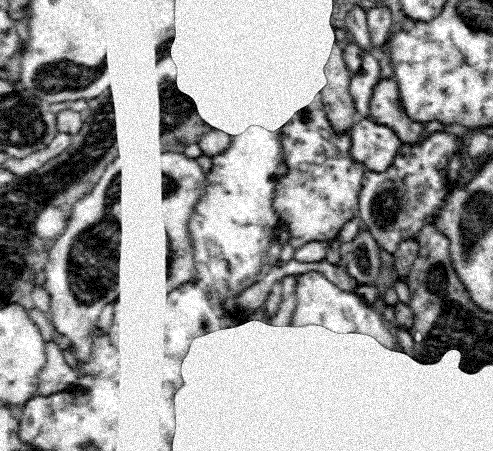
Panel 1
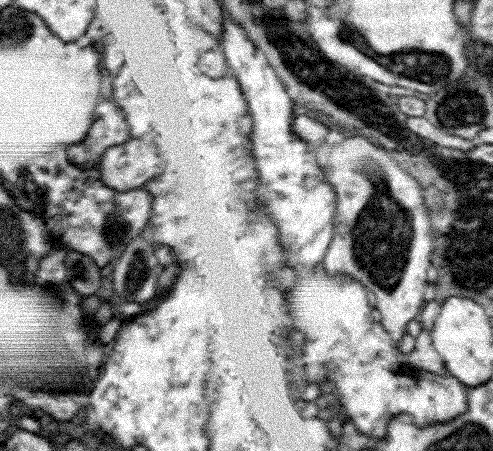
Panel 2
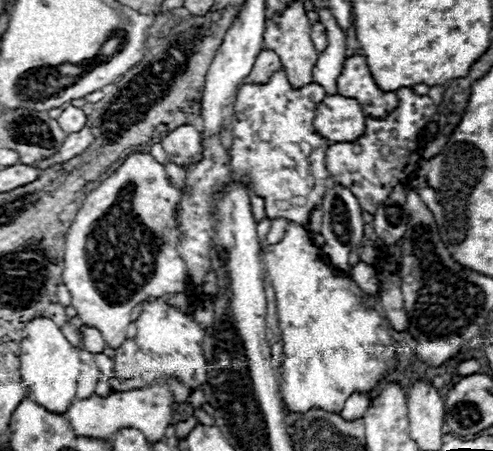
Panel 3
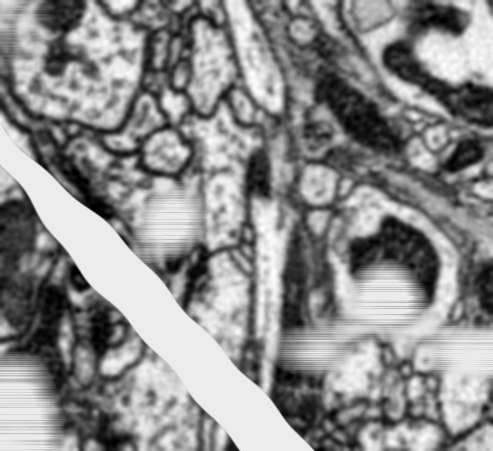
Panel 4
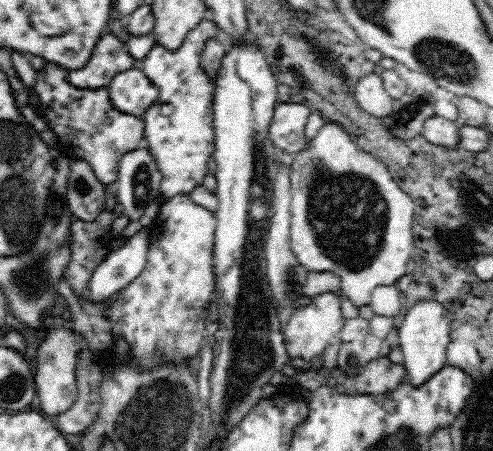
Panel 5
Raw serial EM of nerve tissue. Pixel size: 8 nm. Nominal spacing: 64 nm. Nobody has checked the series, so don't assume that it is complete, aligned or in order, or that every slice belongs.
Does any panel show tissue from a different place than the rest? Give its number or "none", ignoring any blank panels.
none

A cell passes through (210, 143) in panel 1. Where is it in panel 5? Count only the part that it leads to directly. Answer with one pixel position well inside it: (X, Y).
(288, 127)

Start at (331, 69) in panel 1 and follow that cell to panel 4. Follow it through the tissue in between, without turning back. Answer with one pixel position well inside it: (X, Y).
(213, 70)

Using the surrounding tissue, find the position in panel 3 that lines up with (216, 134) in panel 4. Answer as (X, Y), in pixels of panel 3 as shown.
(288, 101)

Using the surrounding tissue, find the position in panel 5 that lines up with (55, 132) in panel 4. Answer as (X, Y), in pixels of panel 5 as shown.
(26, 67)

